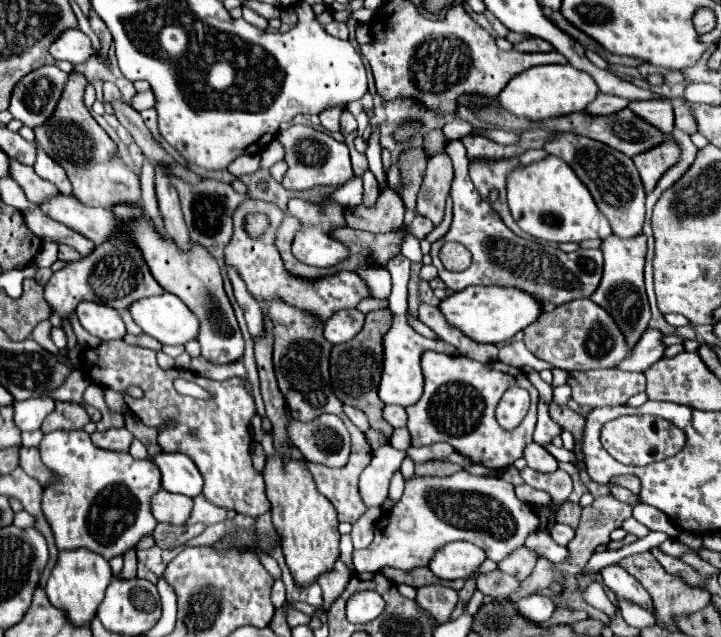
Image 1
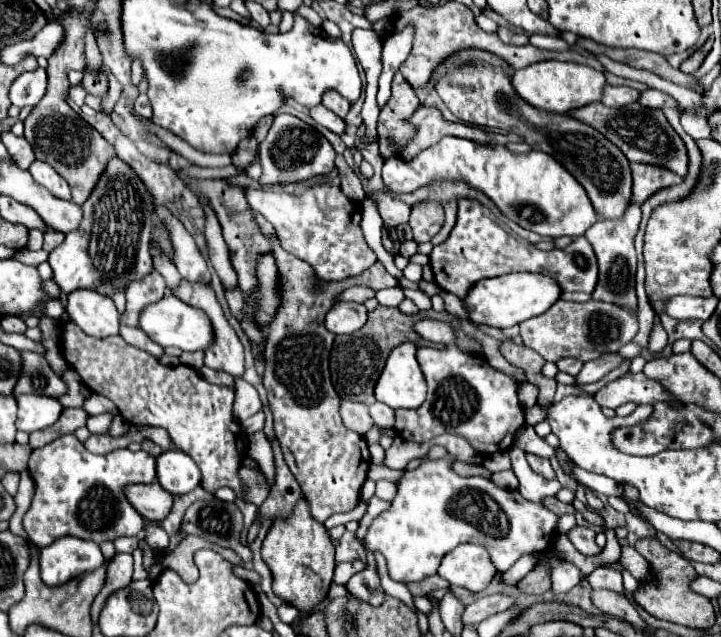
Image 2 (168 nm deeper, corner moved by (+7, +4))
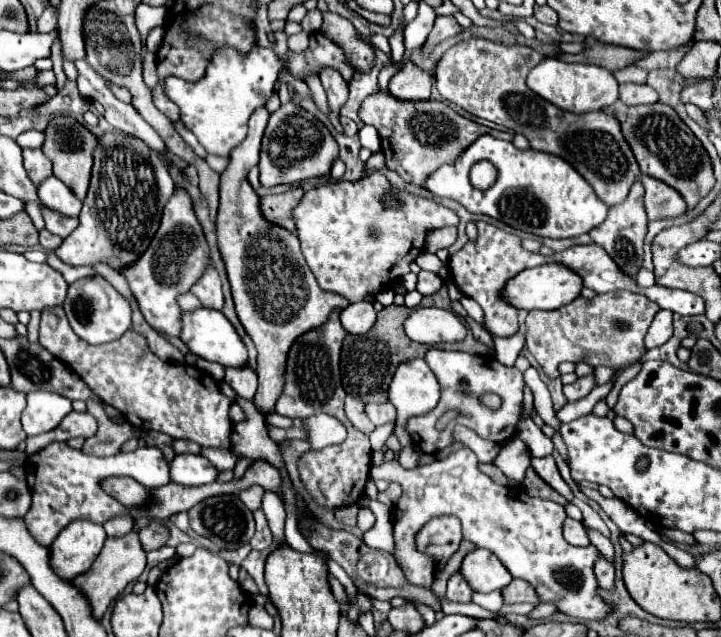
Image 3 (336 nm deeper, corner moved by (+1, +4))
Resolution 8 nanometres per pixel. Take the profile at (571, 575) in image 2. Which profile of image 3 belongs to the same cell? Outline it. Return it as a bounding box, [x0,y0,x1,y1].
[529,603,557,619]

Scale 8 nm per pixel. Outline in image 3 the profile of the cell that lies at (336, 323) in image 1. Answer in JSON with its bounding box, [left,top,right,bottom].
[341,303,377,333]

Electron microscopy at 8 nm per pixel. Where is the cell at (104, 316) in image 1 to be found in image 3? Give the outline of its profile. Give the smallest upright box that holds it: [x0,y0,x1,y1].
[63,275,131,345]

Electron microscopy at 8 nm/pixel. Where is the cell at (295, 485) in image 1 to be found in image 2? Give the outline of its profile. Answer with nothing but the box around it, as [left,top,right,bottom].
[261,497,335,615]

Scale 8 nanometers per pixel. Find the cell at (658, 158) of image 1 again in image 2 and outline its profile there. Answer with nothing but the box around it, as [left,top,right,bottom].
[631,163,681,205]

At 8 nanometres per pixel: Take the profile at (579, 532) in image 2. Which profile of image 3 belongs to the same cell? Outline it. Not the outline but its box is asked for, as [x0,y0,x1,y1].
[563,519,589,543]

